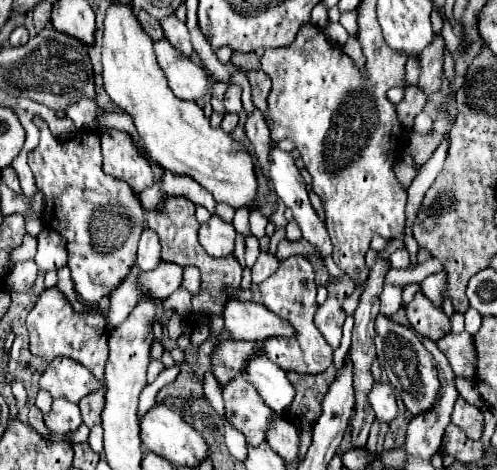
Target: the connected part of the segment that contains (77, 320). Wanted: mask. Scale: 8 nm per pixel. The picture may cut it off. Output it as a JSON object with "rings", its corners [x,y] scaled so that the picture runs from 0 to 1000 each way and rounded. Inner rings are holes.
{"rings":[[[95,613],[58,664],[54,698],[58,745],[66,757],[87,762],[91,770],[103,770],[115,757],[135,757],[175,779],[197,809],[209,806],[219,706],[211,702],[211,681],[195,660],[187,660],[187,668],[155,668],[115,613]]]}

